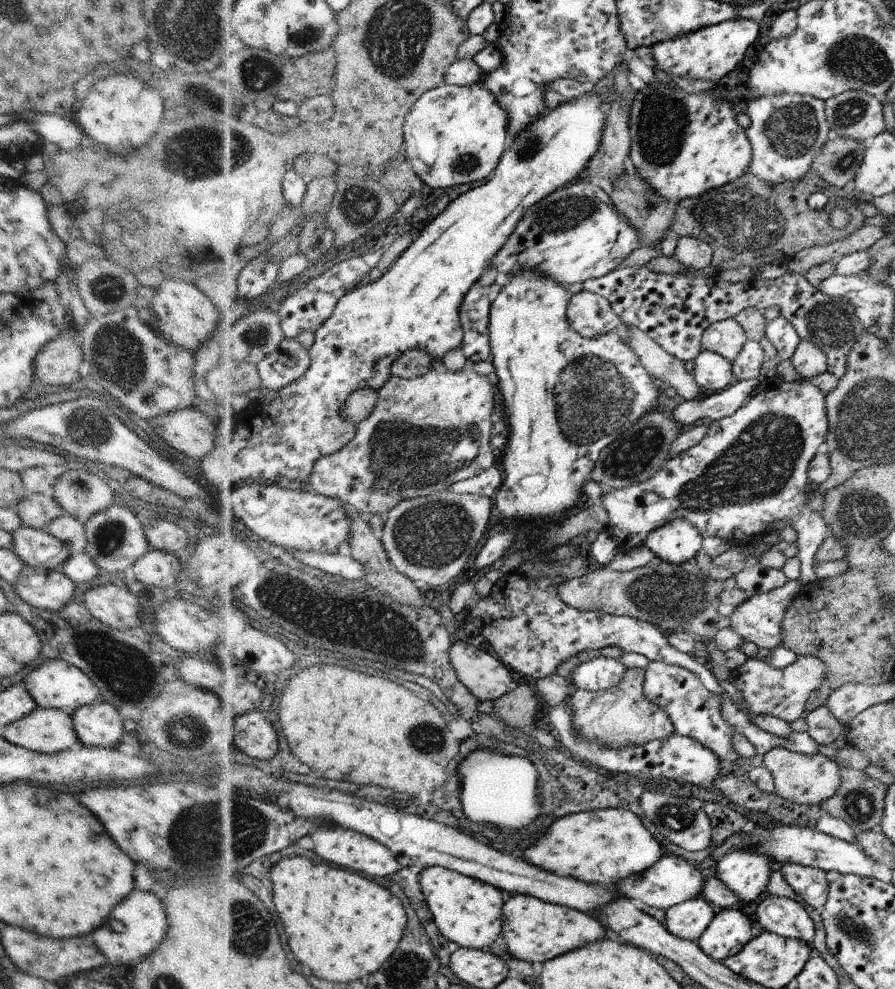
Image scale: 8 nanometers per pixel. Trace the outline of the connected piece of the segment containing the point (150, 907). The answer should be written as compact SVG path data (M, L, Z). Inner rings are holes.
M133 890L122 904L118 904L118 908L114 908L114 916L110 914L106 924L92 934L94 942L98 944L98 950L106 956L110 964L118 966L129 962L140 962L162 944L168 930L168 918L160 897L158 891ZM112 918L114 918L114 924L112 924Z

